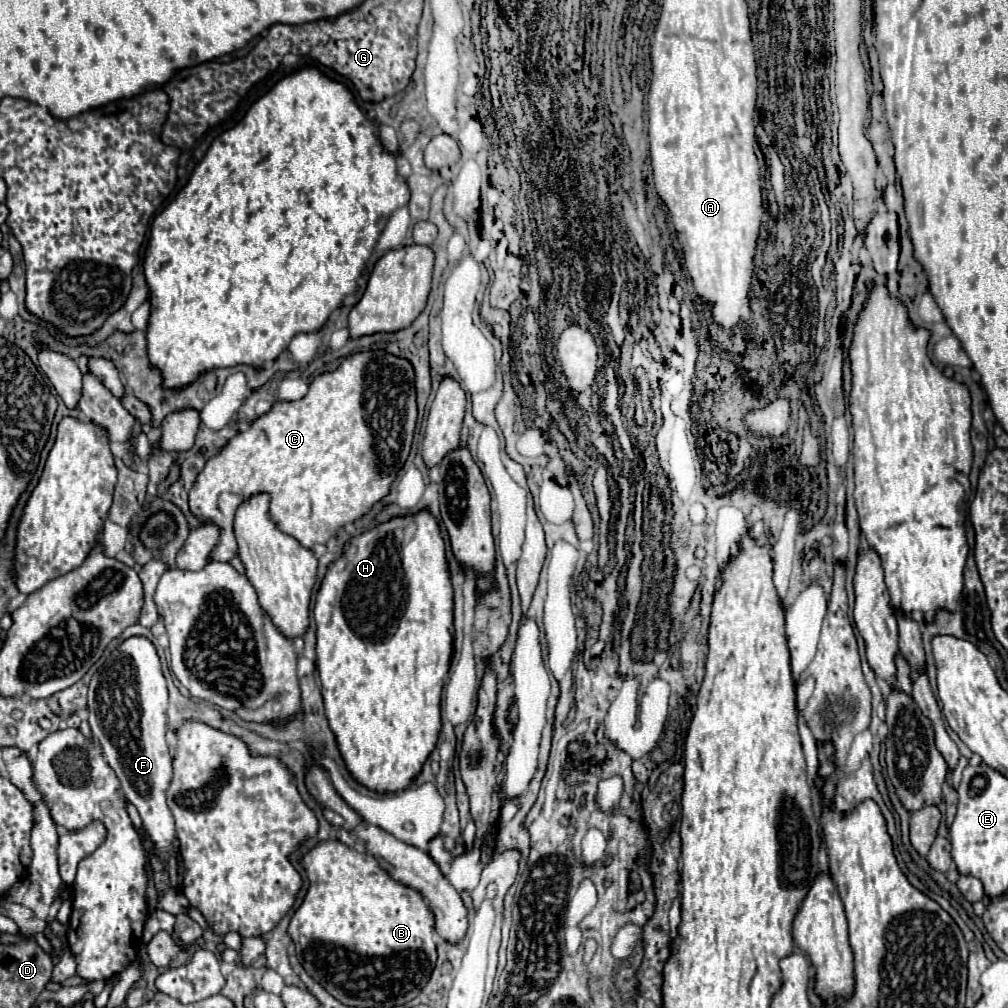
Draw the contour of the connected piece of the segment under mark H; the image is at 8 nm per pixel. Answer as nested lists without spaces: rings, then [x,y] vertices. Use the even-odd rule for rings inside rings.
[[[418,512],[414,516],[406,518],[394,518],[386,524],[376,526],[370,532],[364,532],[362,536],[352,538],[346,544],[344,554],[330,564],[326,578],[318,590],[316,596],[316,606],[314,606],[314,620],[316,620],[316,636],[318,636],[318,646],[316,646],[316,666],[318,666],[318,676],[322,682],[322,696],[324,696],[324,708],[326,708],[326,718],[328,726],[336,736],[338,750],[342,754],[342,760],[350,772],[350,776],[362,784],[364,788],[378,792],[378,794],[390,794],[398,792],[410,786],[410,782],[420,774],[424,762],[432,754],[438,742],[440,734],[440,694],[442,686],[448,676],[450,668],[450,656],[452,656],[452,582],[450,582],[450,572],[448,572],[448,562],[444,554],[444,540],[440,536],[438,522],[432,518],[430,512]]]

